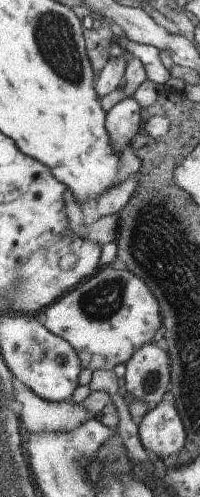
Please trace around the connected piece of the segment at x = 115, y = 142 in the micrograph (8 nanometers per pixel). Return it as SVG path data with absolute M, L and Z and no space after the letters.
M125 96L106 113L104 124L110 136L112 148L116 152L116 158L120 158L119 155L130 146L132 140L140 132L142 122L140 108L140 104L133 96Z

